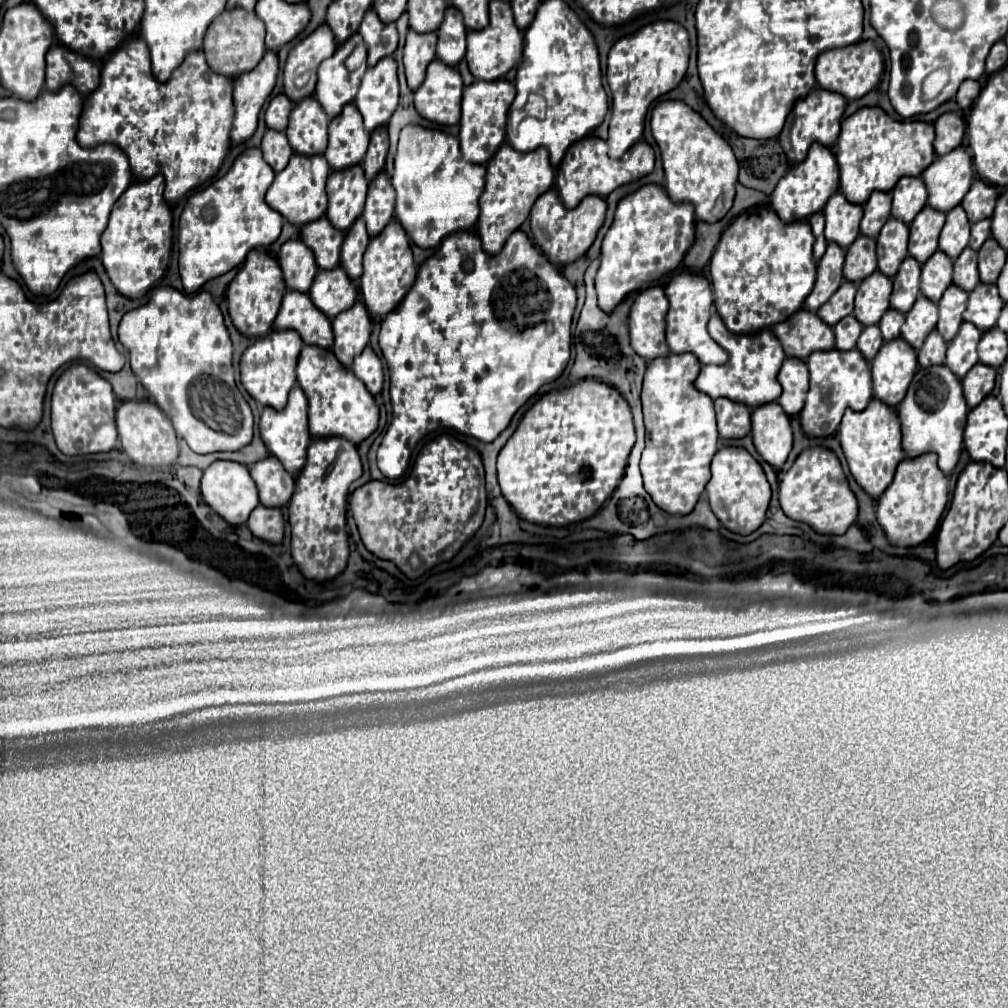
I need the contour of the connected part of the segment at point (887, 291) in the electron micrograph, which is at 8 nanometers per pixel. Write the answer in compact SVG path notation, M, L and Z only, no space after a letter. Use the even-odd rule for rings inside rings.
M881 271L871 273L867 279L861 281L855 297L855 317L863 325L877 325L883 313L889 309L889 295L891 295L891 279L885 277Z

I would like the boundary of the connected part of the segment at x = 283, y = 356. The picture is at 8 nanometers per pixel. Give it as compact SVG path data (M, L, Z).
M273 329L265 337L259 337L251 347L245 349L239 371L241 371L241 383L247 389L247 393L261 405L273 407L281 411L287 405L287 393L295 385L295 365L299 351L303 347L303 341L299 333L293 333L293 329Z

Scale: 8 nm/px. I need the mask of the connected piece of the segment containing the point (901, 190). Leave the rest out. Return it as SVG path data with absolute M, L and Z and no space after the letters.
M901 177L891 191L893 209L891 215L895 219L905 221L907 225L927 203L927 189L921 177Z

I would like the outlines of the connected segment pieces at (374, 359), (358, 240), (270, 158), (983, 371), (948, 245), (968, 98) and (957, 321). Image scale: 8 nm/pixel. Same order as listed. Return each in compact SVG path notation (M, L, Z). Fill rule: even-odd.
M365 347L363 353L355 357L351 369L365 383L369 393L377 395L381 391L381 387L383 387L383 365L371 347Z
M359 217L345 235L343 247L341 247L341 267L345 269L345 273L349 273L351 279L359 279L361 277L361 257L365 253L365 247L369 243L369 235L365 231L365 221L363 217Z
M269 129L265 133L263 143L261 143L261 151L263 151L265 161L273 167L275 173L283 171L285 165L289 163L289 157L293 155L293 149L287 141L287 135L283 131L275 131L275 129Z
M983 363L973 365L973 369L969 369L969 373L961 379L963 385L963 395L967 399L969 409L973 409L975 405L979 405L995 387L995 369Z
M961 205L953 207L947 213L947 221L945 221L945 227L939 237L939 249L943 253L947 253L951 259L957 259L961 255L961 249L965 249L969 243L969 227L971 227L971 223L969 223L963 207Z
M973 79L963 81L961 87L959 87L959 91L957 91L957 103L959 103L959 107L961 109L969 109L973 105L973 101L977 99L979 91L981 91L981 85L977 81L973 81Z
M949 285L939 301L939 323L937 331L945 337L945 341L951 341L961 323L963 323L963 311L967 307L967 291L963 291L957 285Z

